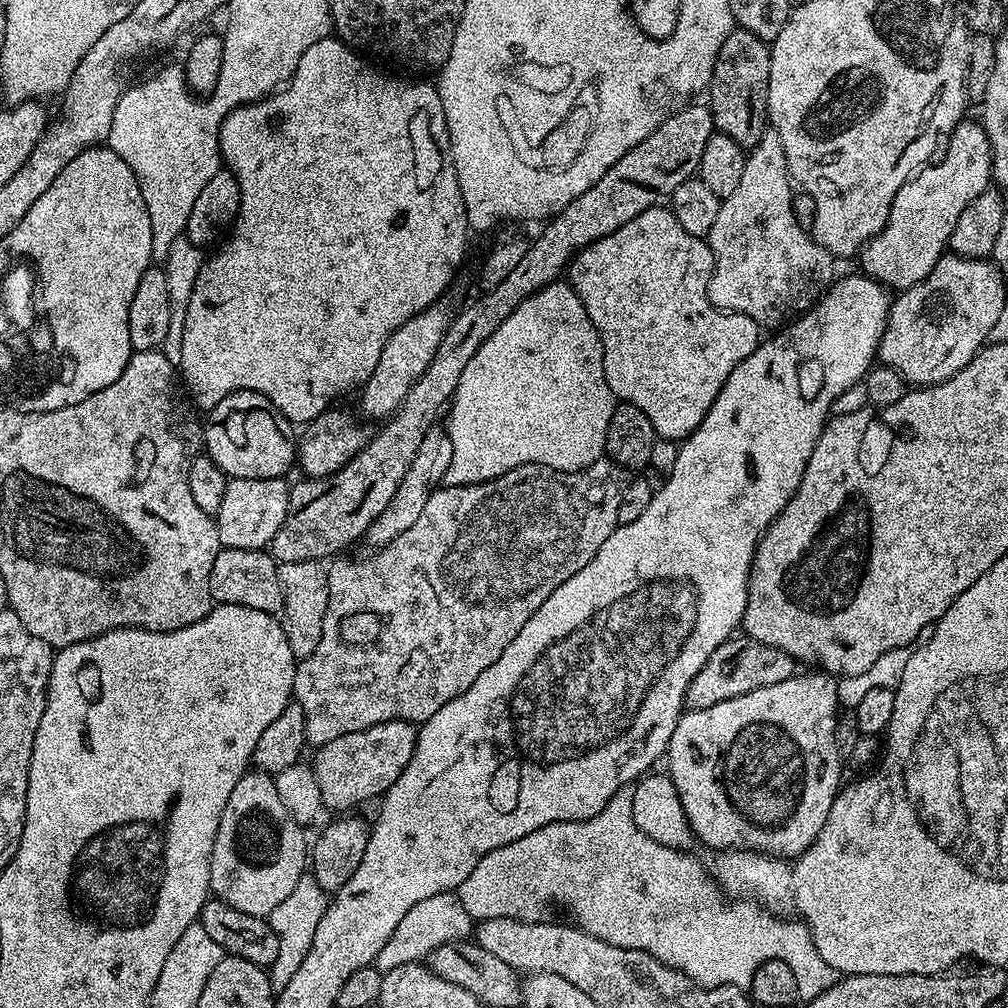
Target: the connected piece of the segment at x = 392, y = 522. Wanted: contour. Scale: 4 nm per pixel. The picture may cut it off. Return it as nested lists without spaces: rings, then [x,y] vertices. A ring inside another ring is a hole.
[[[440,426],[432,427],[426,438],[422,438],[422,446],[418,446],[418,454],[414,462],[410,462],[410,470],[406,470],[406,478],[402,478],[394,498],[390,498],[390,506],[386,506],[386,510],[382,510],[378,518],[374,518],[374,522],[367,530],[366,540],[372,543],[373,549],[385,548],[390,542],[394,542],[394,538],[410,530],[410,526],[414,526],[418,518],[422,518],[422,510],[426,510],[426,502],[430,502],[433,492],[441,487],[451,461],[452,443],[445,429]]]

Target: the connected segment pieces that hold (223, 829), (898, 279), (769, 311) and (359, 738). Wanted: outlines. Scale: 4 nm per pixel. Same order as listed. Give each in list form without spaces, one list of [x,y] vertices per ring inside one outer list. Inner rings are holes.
[[[249,770],[234,786],[230,798],[226,802],[226,810],[222,814],[222,822],[218,826],[218,834],[212,847],[210,862],[211,891],[230,906],[242,910],[246,914],[267,918],[298,886],[298,882],[306,874],[310,864],[310,840],[304,837],[305,829],[282,806],[282,798],[278,798],[275,779],[269,773],[259,770]]]
[[[961,120],[956,129],[948,133],[943,145],[944,157],[937,164],[921,167],[904,183],[902,190],[898,190],[886,226],[859,253],[859,271],[863,275],[879,280],[892,290],[912,288],[922,282],[945,255],[948,239],[954,234],[962,210],[966,210],[978,194],[989,191],[992,184],[992,151],[984,135],[984,125],[971,124],[970,120]]]
[[[769,130],[747,153],[742,179],[738,181],[738,190],[721,199],[718,218],[714,218],[714,226],[706,238],[714,258],[708,287],[710,302],[725,312],[741,312],[746,318],[754,318],[754,322],[764,330],[779,329],[793,318],[807,312],[834,280],[834,258],[821,244],[812,239],[805,225],[803,228],[796,221],[792,188],[794,189],[794,184],[788,174],[782,142],[776,132]]]
[[[391,720],[354,734],[342,734],[342,738],[334,738],[334,742],[319,745],[310,763],[314,778],[318,778],[318,790],[322,790],[325,809],[356,810],[367,800],[383,797],[410,762],[416,749],[417,731],[417,725],[411,720]]]

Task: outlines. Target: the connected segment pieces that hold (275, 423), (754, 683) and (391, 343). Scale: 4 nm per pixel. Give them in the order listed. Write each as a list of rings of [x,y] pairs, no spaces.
[[[242,390],[222,398],[222,402],[218,402],[218,406],[214,406],[207,416],[202,428],[202,444],[207,456],[224,471],[225,476],[233,480],[278,480],[287,477],[287,472],[297,463],[297,429],[277,410],[274,402],[270,402],[270,398],[254,390]]]
[[[736,634],[722,642],[722,646],[718,646],[718,650],[710,654],[710,658],[706,658],[706,666],[702,666],[698,674],[694,674],[694,682],[690,682],[684,702],[692,710],[718,706],[718,702],[750,694],[750,690],[774,686],[774,682],[786,682],[786,678],[797,675],[797,672],[798,662],[790,654],[751,640],[749,636]]]
[[[437,302],[398,326],[394,334],[390,334],[386,346],[382,346],[378,366],[374,366],[374,374],[359,393],[360,408],[366,415],[376,420],[382,416],[391,417],[395,413],[406,394],[410,394],[414,384],[422,378],[422,374],[426,374],[426,368],[434,362],[438,346],[442,338],[446,338],[449,323],[450,313],[448,314],[447,306],[444,302]]]

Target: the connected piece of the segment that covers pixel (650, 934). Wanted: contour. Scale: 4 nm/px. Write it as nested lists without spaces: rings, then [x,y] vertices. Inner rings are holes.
[[[631,787],[619,788],[614,794],[614,798],[610,798],[610,802],[606,802],[606,806],[602,810],[598,810],[598,814],[592,818],[547,824],[530,834],[526,834],[526,838],[518,838],[498,850],[490,850],[490,854],[486,854],[486,858],[482,858],[482,862],[478,862],[478,866],[474,866],[470,878],[466,882],[462,882],[458,889],[470,918],[474,922],[489,920],[490,918],[514,918],[515,920],[526,921],[542,920],[545,919],[547,913],[544,911],[551,904],[561,904],[562,907],[568,908],[569,914],[573,916],[571,919],[574,921],[575,927],[588,932],[594,938],[602,938],[602,942],[610,942],[610,946],[622,946],[626,950],[642,950],[646,954],[658,958],[658,962],[678,970],[691,983],[701,988],[717,988],[723,984],[729,984],[735,988],[747,989],[752,983],[758,966],[762,966],[771,960],[786,962],[790,966],[790,970],[794,970],[794,978],[798,978],[798,990],[805,1001],[818,998],[828,987],[836,983],[837,973],[833,972],[830,965],[824,961],[822,954],[818,954],[818,950],[812,941],[812,931],[808,929],[807,924],[796,918],[781,918],[756,902],[728,902],[732,904],[724,904],[724,900],[726,901],[725,893],[710,875],[705,861],[703,864],[702,861],[695,860],[690,854],[691,851],[662,846],[662,842],[654,842],[654,838],[650,838],[636,825],[634,810],[632,809],[632,794],[633,789]]]

